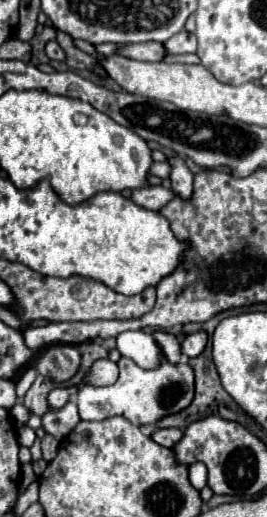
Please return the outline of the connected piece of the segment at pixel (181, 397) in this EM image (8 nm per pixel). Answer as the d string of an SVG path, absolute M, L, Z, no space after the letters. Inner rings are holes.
M164 352L160 366L154 370L144 370L136 366L136 362L124 356L118 360L118 368L120 368L120 376L116 384L106 388L82 388L78 392L76 404L82 420L94 422L110 416L124 416L136 426L154 426L164 416L182 412L194 400L194 370L186 362L170 364Z

